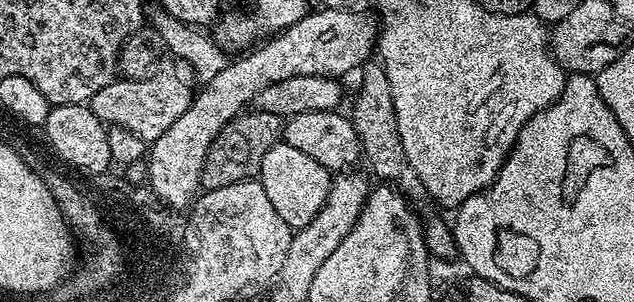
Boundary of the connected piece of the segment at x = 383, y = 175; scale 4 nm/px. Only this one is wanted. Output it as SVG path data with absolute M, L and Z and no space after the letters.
M380 60L366 61L359 70L359 76L361 86L353 101L351 120L361 144L364 164L369 164L368 172L374 178L377 176L378 182L392 183L410 205L422 207L421 205L430 204L427 187L423 187L407 159L407 151L403 151L403 139L399 139L399 123L395 119L395 99L391 99L391 83L387 83L387 75Z

